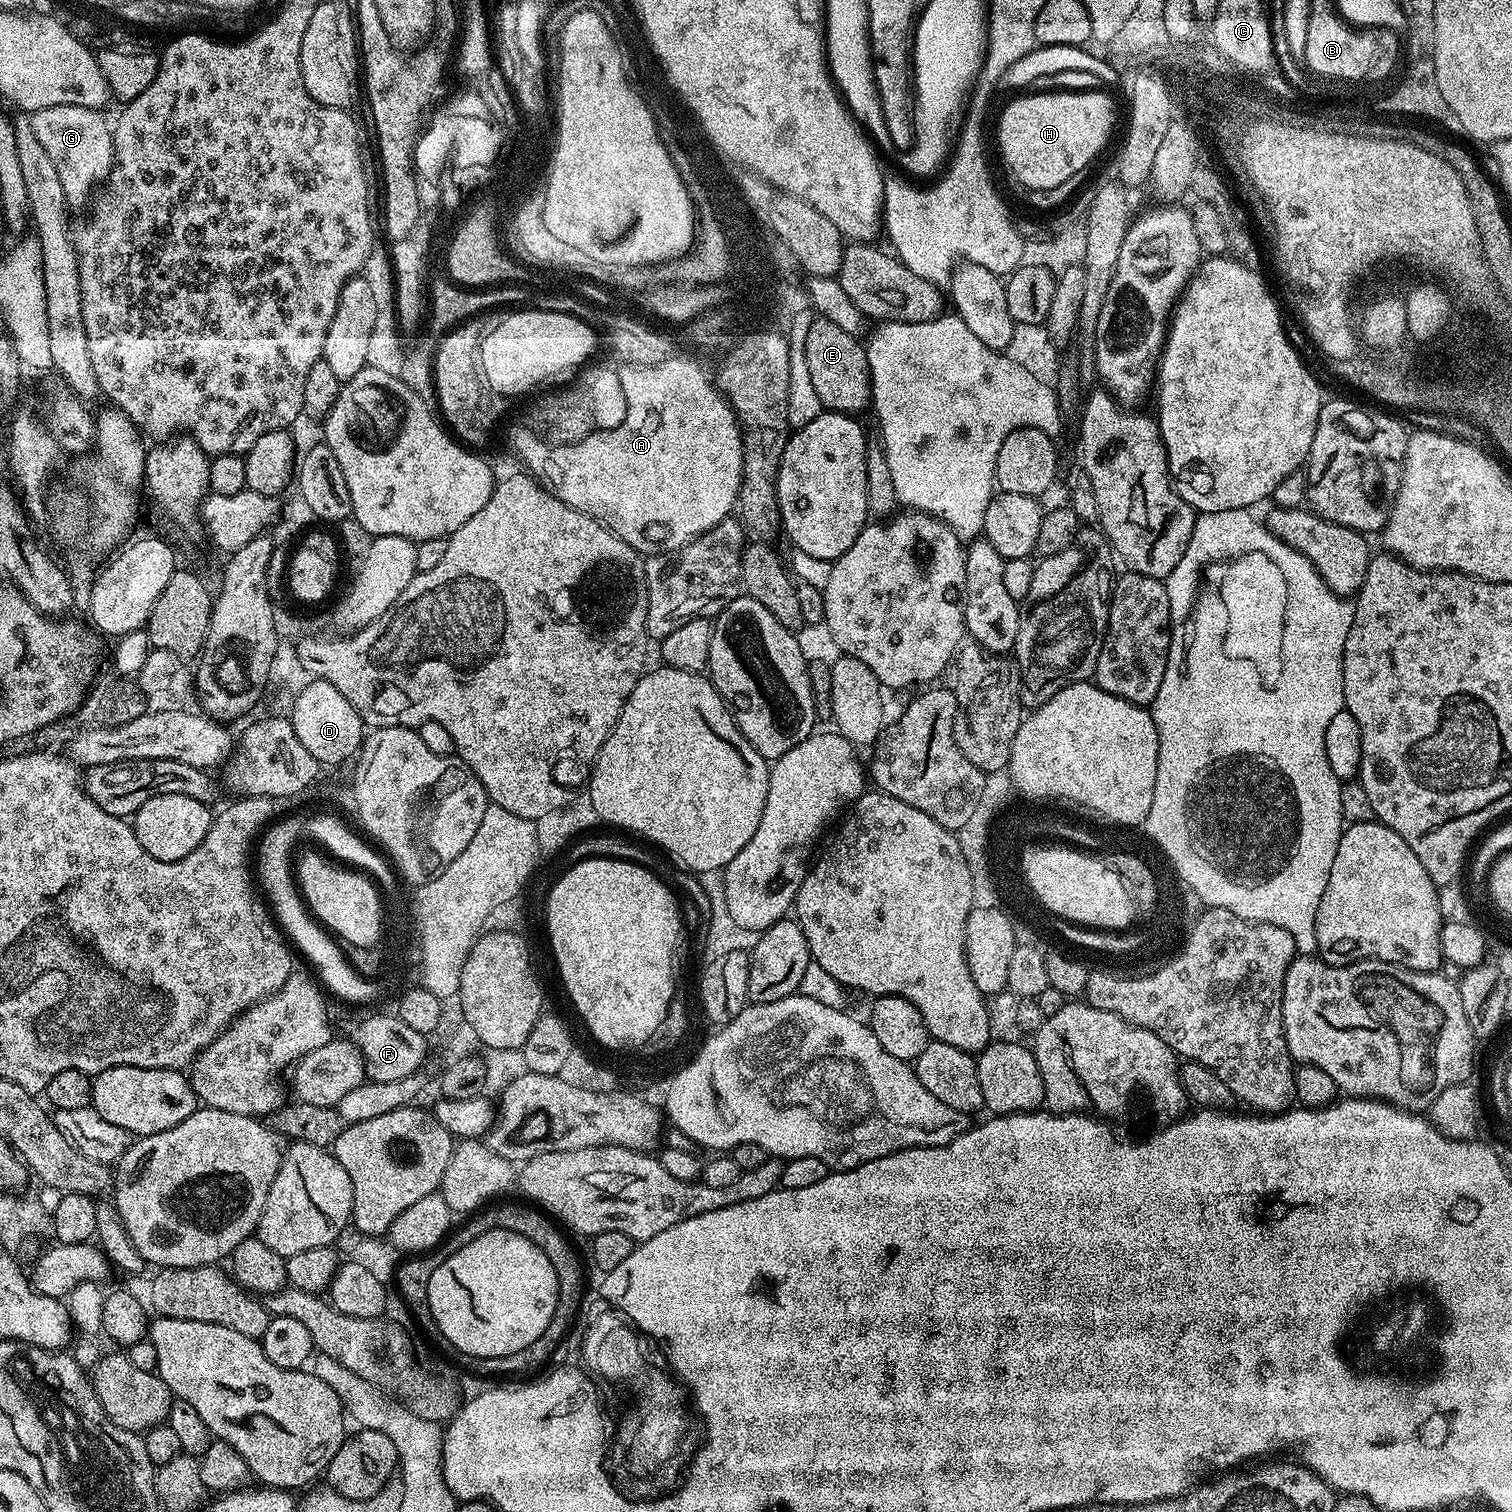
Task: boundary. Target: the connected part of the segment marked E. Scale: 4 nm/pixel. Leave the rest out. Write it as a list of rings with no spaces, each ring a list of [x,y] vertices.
[[[816,318],[816,321],[813,319],[811,323],[808,325],[808,333],[806,334],[806,346],[804,349],[806,350],[806,366],[810,366],[810,376],[812,381],[814,382],[814,386],[820,392],[820,403],[823,405],[825,409],[834,411],[834,412],[847,412],[849,414],[860,414],[860,411],[863,410],[864,404],[866,408],[866,401],[871,397],[872,394],[872,377],[868,372],[868,354],[863,343],[860,344],[858,342],[859,339],[855,335],[847,333],[846,330],[842,330],[842,328],[836,325],[834,322],[823,319]]]

